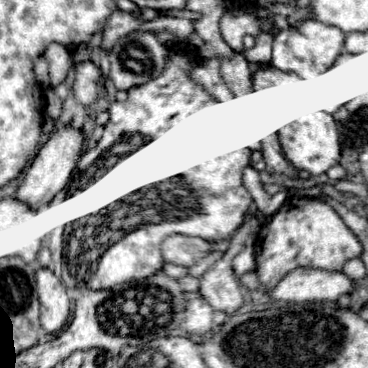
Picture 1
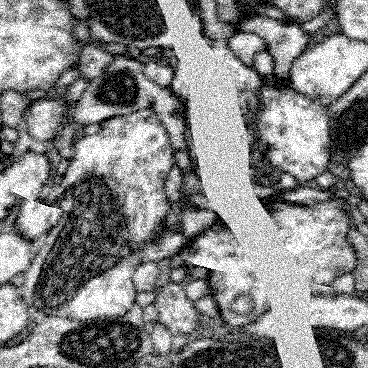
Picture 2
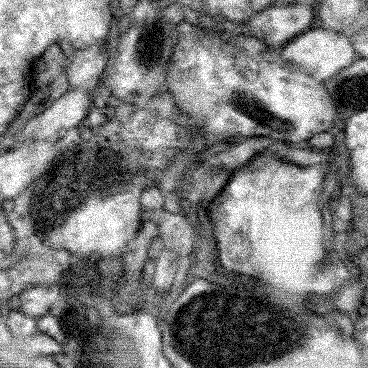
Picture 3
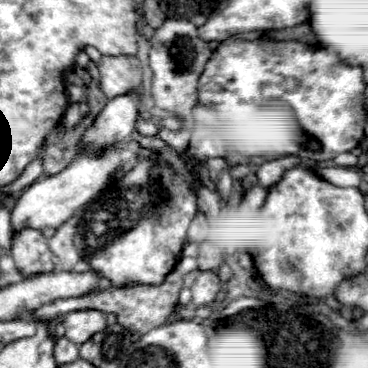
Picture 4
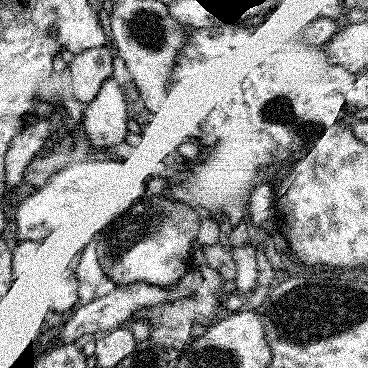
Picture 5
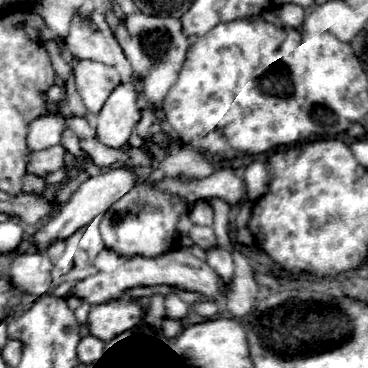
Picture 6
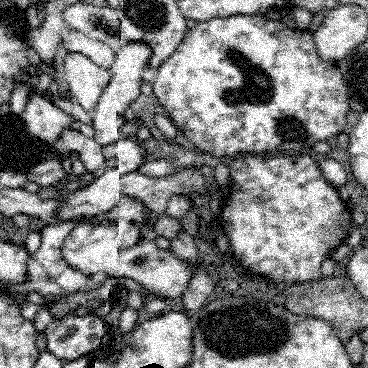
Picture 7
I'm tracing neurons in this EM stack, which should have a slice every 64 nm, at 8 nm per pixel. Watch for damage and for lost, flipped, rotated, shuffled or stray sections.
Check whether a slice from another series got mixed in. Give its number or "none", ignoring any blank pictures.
none

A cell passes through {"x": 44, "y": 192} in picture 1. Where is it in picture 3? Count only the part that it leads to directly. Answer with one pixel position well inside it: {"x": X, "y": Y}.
{"x": 67, "y": 112}

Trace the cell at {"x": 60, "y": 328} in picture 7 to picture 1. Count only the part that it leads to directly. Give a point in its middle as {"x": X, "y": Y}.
{"x": 73, "y": 364}

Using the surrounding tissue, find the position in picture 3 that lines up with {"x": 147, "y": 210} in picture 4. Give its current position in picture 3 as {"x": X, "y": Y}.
{"x": 95, "y": 182}

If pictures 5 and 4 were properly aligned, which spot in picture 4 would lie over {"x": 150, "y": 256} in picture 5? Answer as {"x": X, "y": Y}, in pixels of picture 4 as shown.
{"x": 136, "y": 243}

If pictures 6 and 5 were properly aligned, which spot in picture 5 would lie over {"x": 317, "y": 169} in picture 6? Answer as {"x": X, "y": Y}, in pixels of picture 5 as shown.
{"x": 324, "y": 149}

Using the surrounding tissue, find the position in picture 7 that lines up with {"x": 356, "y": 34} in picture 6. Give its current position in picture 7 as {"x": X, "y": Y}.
{"x": 344, "y": 60}

